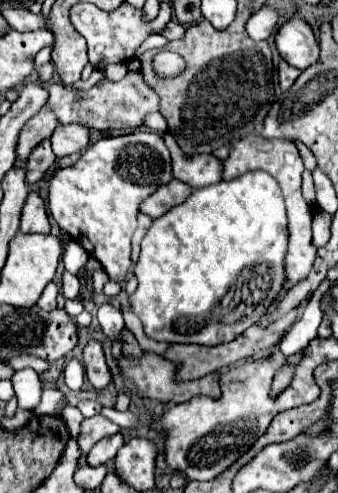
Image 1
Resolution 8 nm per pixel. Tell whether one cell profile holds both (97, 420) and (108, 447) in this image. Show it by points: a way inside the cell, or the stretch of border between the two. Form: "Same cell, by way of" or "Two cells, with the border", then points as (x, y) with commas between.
Two cells, with the border (87, 456), (100, 439), (122, 432)

